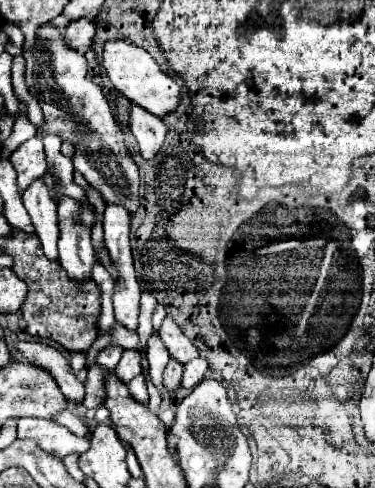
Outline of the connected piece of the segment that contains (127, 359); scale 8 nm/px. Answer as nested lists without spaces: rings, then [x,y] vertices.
[[[132,349],[130,351],[124,351],[124,355],[122,355],[122,359],[120,359],[118,367],[116,367],[116,375],[124,383],[128,383],[136,375],[140,375],[140,371],[142,371],[142,367],[140,367],[140,353],[138,351],[132,351]]]

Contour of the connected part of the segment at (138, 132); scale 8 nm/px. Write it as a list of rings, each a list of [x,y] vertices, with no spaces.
[[[136,103],[130,105],[130,131],[138,141],[140,147],[140,155],[144,159],[152,159],[166,137],[166,125],[162,119],[158,119],[156,115],[150,115],[146,109],[140,109]]]

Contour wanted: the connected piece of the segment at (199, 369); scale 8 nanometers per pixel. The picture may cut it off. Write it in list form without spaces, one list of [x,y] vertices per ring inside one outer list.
[[[202,357],[192,359],[190,363],[186,363],[184,365],[184,375],[182,375],[182,387],[194,389],[204,379],[206,369],[208,369],[208,363]]]

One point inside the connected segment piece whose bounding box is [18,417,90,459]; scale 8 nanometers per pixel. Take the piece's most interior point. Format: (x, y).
(53, 438)

